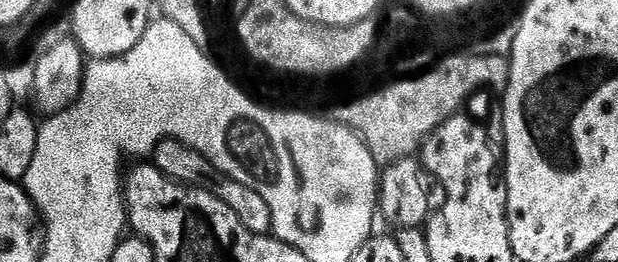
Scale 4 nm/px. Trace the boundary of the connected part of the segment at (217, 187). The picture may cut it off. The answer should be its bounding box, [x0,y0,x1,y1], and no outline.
[150,137,272,233]

